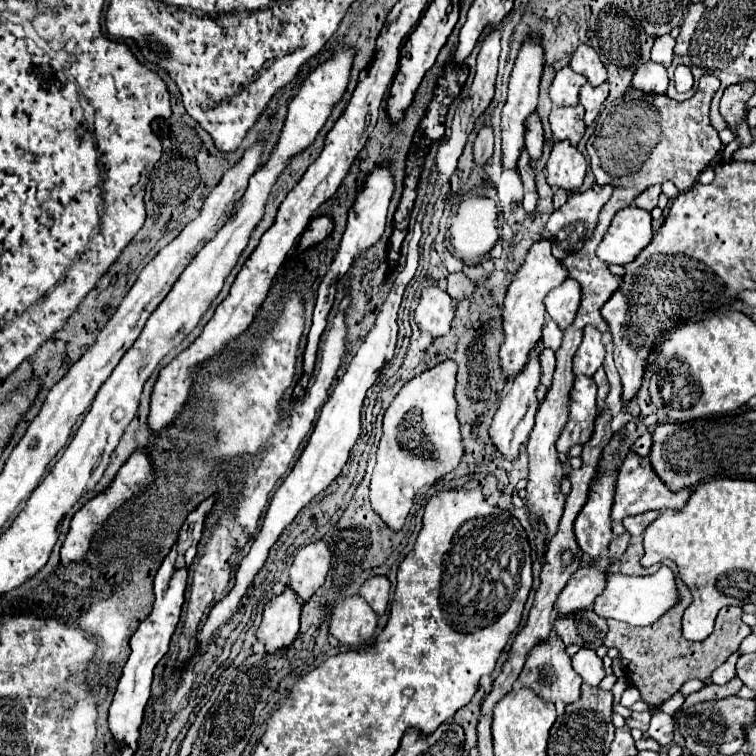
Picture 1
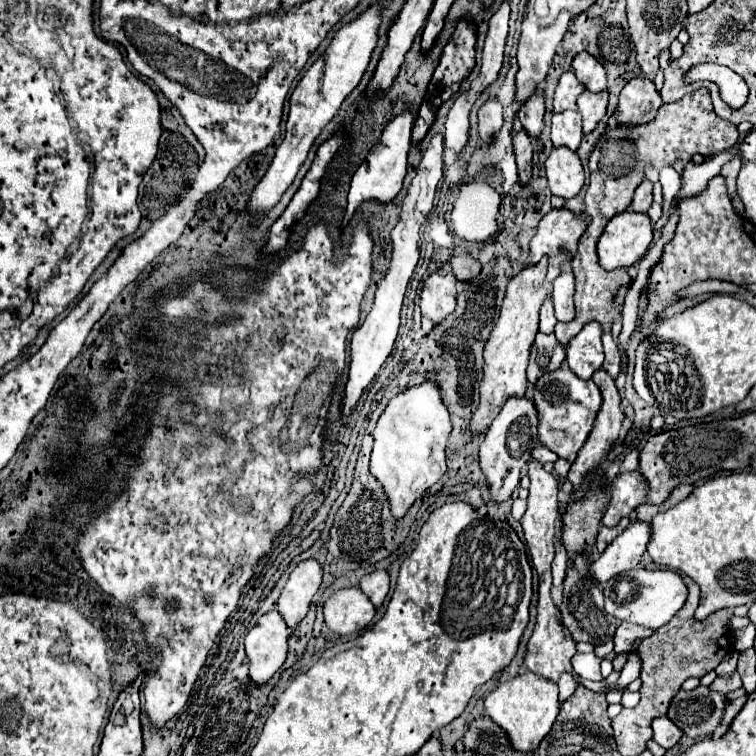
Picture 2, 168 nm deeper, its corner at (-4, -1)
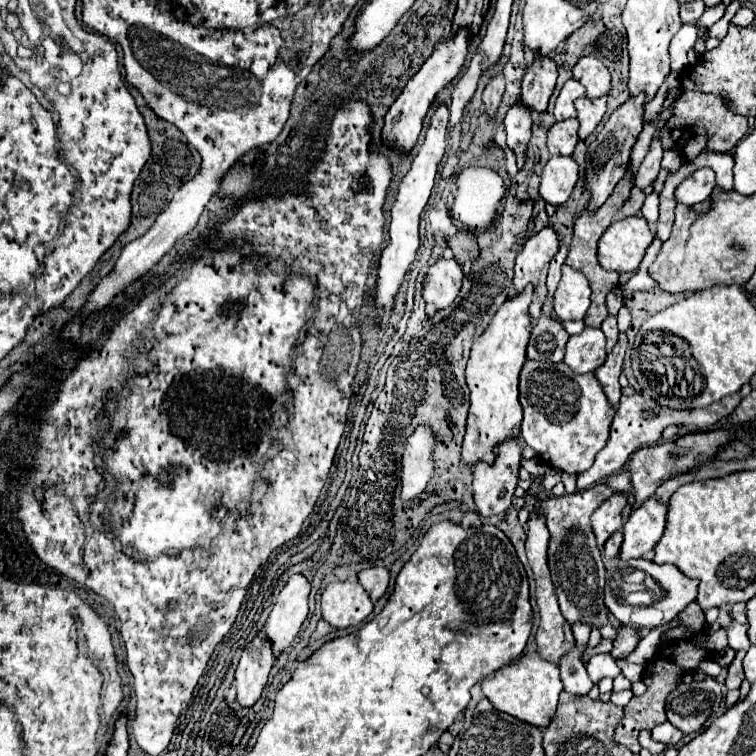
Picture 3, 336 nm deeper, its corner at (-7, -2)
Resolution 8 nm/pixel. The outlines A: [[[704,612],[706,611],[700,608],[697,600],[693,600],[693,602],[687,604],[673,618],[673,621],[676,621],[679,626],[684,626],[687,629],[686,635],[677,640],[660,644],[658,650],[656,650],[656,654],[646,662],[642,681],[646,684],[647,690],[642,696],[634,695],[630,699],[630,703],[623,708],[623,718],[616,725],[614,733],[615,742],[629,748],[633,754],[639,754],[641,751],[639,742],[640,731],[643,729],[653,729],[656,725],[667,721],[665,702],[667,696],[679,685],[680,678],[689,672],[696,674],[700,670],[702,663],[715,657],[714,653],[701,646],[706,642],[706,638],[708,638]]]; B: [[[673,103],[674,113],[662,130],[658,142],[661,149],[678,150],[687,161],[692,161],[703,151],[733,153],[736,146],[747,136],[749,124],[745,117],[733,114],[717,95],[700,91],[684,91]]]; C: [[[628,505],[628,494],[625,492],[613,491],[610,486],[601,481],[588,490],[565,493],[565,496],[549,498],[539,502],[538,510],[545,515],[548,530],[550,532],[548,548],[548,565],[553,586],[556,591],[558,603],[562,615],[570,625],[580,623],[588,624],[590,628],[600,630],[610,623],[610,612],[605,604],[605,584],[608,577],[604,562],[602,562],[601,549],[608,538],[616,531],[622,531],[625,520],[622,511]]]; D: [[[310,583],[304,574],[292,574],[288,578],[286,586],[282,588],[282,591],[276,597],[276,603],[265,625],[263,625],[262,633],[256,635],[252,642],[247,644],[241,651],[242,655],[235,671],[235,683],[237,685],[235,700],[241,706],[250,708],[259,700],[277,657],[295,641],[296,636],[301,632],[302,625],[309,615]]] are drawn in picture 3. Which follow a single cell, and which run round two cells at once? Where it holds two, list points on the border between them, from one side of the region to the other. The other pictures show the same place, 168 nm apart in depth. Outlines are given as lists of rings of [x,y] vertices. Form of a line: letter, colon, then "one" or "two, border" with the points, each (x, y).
A: one
B: two, border (705, 150), (706, 138), (700, 134), (693, 136), (685, 144), (683, 152)
C: two, border (614, 493), (590, 516), (595, 541), (600, 549)
D: two, border (261, 635), (271, 642), (272, 652), (276, 657)

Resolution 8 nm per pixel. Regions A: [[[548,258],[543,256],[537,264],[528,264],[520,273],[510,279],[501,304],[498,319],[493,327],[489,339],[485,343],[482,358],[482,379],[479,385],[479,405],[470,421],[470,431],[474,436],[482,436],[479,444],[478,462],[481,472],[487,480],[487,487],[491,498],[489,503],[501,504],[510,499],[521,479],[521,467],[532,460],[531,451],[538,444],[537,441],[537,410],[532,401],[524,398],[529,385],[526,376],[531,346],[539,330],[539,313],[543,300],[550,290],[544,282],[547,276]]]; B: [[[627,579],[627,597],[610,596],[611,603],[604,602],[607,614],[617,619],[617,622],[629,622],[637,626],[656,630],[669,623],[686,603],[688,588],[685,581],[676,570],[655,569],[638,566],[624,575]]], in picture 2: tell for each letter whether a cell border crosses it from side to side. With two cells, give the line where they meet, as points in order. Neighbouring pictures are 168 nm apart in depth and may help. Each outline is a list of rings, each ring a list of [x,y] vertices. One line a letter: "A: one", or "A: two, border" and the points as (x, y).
A: two, border (523, 398), (511, 396), (502, 405), (488, 426), (488, 430), (482, 436)
B: one

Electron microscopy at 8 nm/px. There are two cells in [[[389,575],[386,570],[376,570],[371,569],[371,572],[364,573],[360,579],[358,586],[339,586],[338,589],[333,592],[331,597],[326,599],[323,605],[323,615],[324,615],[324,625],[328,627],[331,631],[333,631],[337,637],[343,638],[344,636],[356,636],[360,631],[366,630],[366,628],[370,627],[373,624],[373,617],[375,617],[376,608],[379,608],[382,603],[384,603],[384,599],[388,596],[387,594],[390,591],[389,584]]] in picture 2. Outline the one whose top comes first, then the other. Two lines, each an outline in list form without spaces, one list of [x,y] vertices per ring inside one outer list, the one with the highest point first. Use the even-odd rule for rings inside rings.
[[[371,569],[371,572],[364,573],[360,579],[358,587],[360,587],[361,591],[369,597],[370,602],[373,603],[375,608],[379,608],[382,603],[384,603],[384,599],[388,596],[387,594],[390,591],[389,578],[386,570]]]
[[[339,586],[323,605],[324,625],[337,637],[356,636],[373,624],[376,608],[358,586]]]

